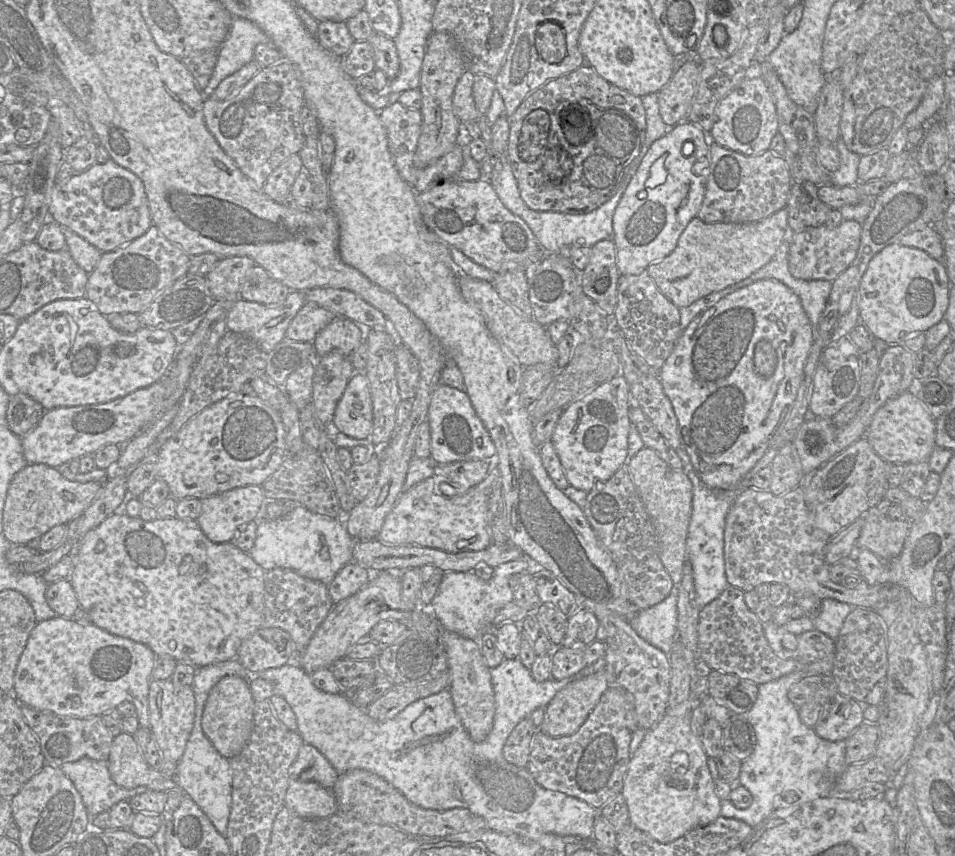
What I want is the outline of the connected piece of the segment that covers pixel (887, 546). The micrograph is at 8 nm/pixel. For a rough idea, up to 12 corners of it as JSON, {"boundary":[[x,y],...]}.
{"boundary":[[876,506],[865,512],[856,541],[883,561],[897,558],[909,520]]}

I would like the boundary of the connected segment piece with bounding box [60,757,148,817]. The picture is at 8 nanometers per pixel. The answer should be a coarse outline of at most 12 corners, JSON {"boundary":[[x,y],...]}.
{"boundary":[[85,757],[60,769],[91,817],[148,790],[117,786],[108,761]]}

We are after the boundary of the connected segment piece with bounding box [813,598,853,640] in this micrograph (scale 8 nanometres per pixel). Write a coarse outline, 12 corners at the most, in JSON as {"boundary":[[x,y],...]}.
{"boundary":[[821,600],[814,629],[836,640],[853,606]]}

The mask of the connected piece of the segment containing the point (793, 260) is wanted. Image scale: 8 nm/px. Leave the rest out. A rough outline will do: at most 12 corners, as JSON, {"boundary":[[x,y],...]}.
{"boundary":[[860,223],[789,230],[790,273],[834,281],[856,257]]}

